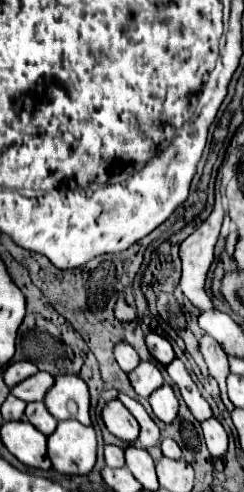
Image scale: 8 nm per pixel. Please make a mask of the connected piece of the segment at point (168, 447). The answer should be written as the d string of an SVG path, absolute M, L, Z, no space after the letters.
M164 439L160 443L160 447L162 447L162 453L166 457L170 457L170 459L180 459L182 457L182 451L180 451L180 447L178 447L178 443L174 439Z

